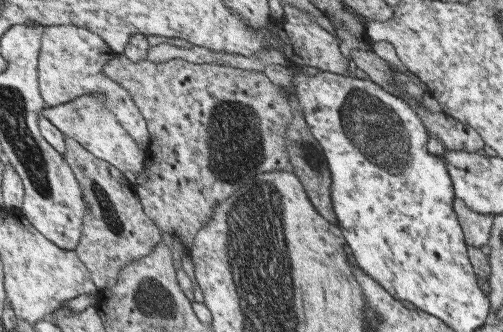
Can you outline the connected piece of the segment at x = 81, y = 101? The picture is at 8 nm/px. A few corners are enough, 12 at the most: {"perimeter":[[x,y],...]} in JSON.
{"perimeter":[[99,93],[42,112],[97,158],[147,180],[145,152]]}

